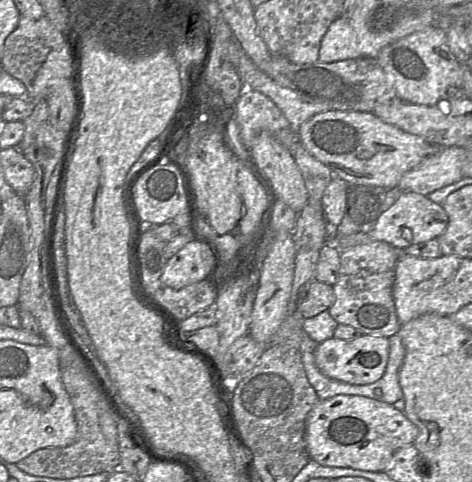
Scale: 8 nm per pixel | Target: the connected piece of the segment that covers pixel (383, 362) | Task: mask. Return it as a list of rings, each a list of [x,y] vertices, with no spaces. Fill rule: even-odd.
[[[363,334],[355,340],[331,338],[319,343],[315,349],[315,363],[326,376],[354,385],[367,385],[378,381],[384,374],[389,359],[389,338]]]

